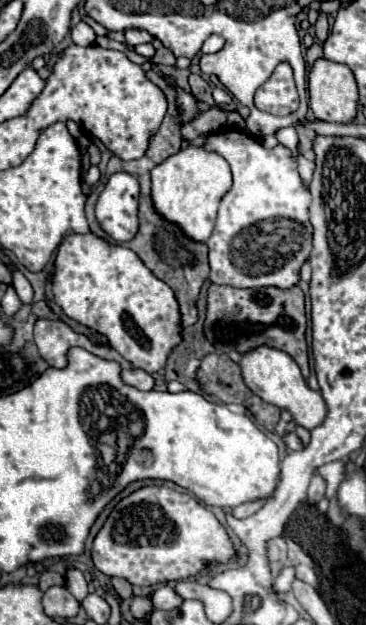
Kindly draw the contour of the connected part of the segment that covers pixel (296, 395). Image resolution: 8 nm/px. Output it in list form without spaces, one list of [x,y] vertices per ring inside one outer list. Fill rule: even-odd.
[[[260,345],[260,349],[252,349],[252,353],[244,353],[238,365],[242,369],[244,383],[250,387],[250,391],[254,391],[260,399],[264,399],[270,405],[288,409],[298,425],[302,425],[306,429],[314,429],[326,417],[326,403],[324,403],[322,395],[312,391],[306,385],[306,381],[300,373],[300,367],[282,349],[272,349],[268,345]]]

